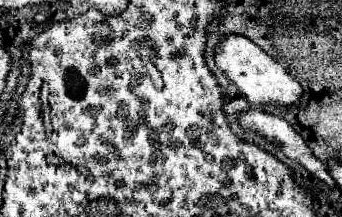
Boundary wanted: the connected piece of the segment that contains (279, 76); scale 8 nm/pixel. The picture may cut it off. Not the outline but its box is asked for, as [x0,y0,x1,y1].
[214,34,302,106]

